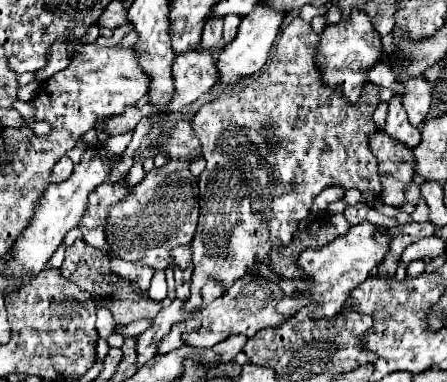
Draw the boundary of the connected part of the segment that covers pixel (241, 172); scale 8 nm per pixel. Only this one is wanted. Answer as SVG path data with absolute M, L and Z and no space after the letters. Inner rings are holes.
M295 17L281 33L277 41L277 51L269 59L269 65L255 77L251 85L247 85L241 93L221 95L213 103L203 105L201 111L193 117L191 125L201 141L203 157L207 161L207 167L199 177L201 213L195 237L191 241L195 269L191 277L191 297L185 301L185 309L193 315L191 319L175 325L169 331L169 335L159 343L159 355L181 347L183 333L199 329L201 287L209 277L219 279L225 289L229 289L231 283L241 279L247 273L247 267L257 267L265 277L273 281L279 279L275 273L271 273L267 265L257 265L255 255L267 255L271 247L277 247L281 243L279 239L289 245L291 235L297 231L297 223L301 219L307 219L315 195L319 195L325 187L337 185L341 189L359 189L361 203L369 207L375 207L379 203L381 181L377 175L377 159L375 155L371 155L369 149L369 137L377 131L373 111L379 103L379 87L365 83L363 95L357 103L349 103L343 95L337 95L333 89L325 87L313 61L315 43L319 43L319 35L313 31L311 23ZM295 93L299 93L299 111L293 111L297 105Z

